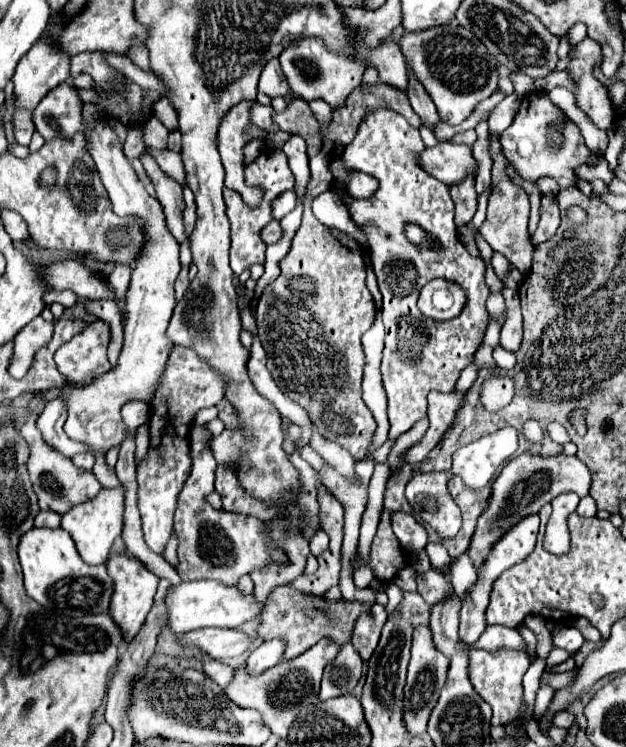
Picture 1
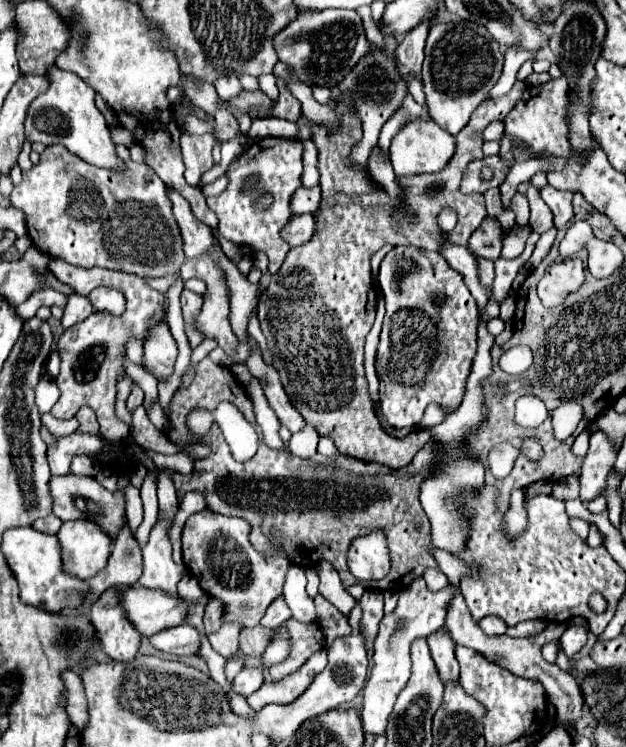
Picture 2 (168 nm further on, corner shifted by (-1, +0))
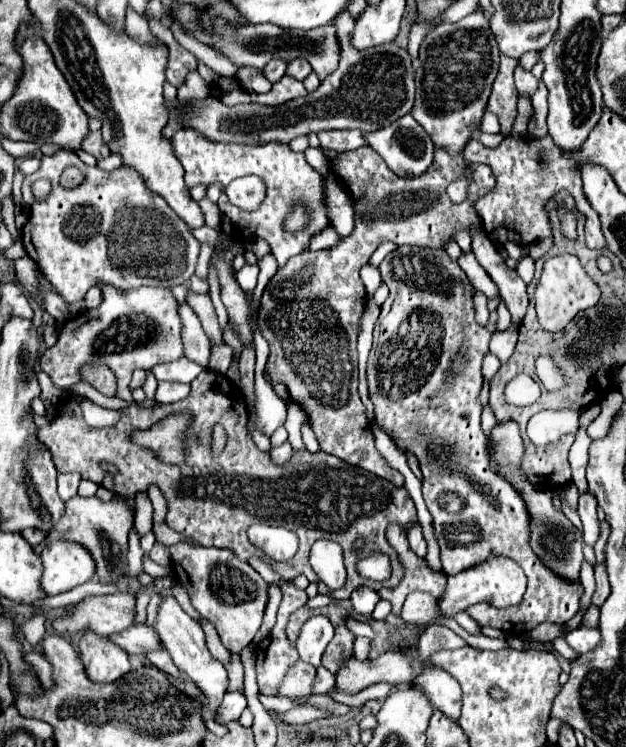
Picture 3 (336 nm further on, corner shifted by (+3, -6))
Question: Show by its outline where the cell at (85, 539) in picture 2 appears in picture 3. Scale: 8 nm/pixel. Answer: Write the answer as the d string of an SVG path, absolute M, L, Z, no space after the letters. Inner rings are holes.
M50 542L40 554L40 560L44 566L40 588L48 596L62 594L74 586L84 584L96 572L96 564L88 550L74 542Z

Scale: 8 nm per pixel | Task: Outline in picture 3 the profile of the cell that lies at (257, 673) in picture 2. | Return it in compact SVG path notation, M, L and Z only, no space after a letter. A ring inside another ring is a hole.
M228 692L224 696L222 706L216 710L216 718L214 720L216 720L216 724L226 726L228 722L238 720L244 708L246 708L246 696L242 692Z

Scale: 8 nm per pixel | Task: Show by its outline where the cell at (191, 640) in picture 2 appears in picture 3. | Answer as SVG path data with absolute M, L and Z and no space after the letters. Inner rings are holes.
M134 624L124 632L116 632L116 636L108 636L116 646L120 646L128 654L146 654L160 646L158 634L148 624Z

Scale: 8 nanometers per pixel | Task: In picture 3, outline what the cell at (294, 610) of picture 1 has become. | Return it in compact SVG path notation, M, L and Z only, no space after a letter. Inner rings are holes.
M296 662L296 666L288 672L284 684L280 686L280 696L288 696L298 704L298 700L312 696L316 678L316 668L306 662Z

